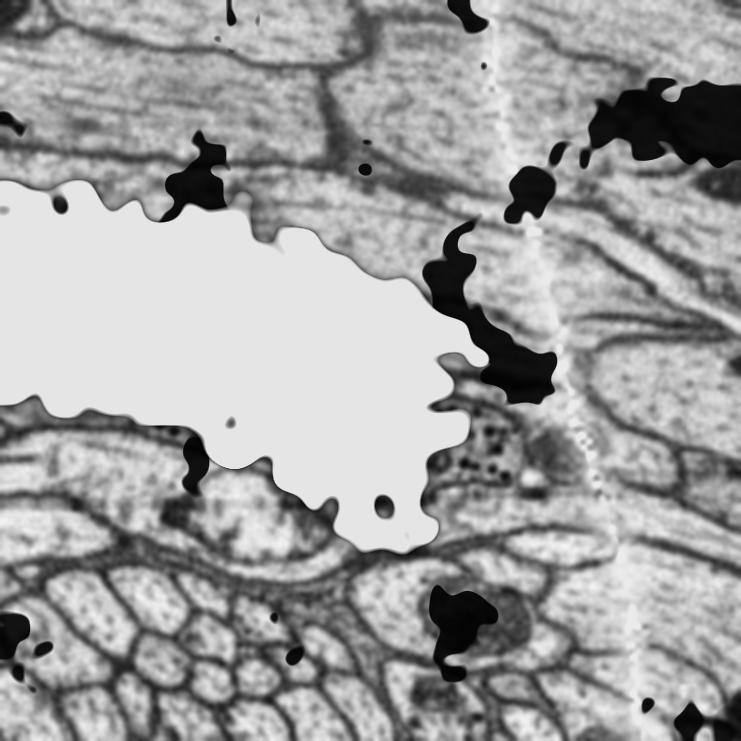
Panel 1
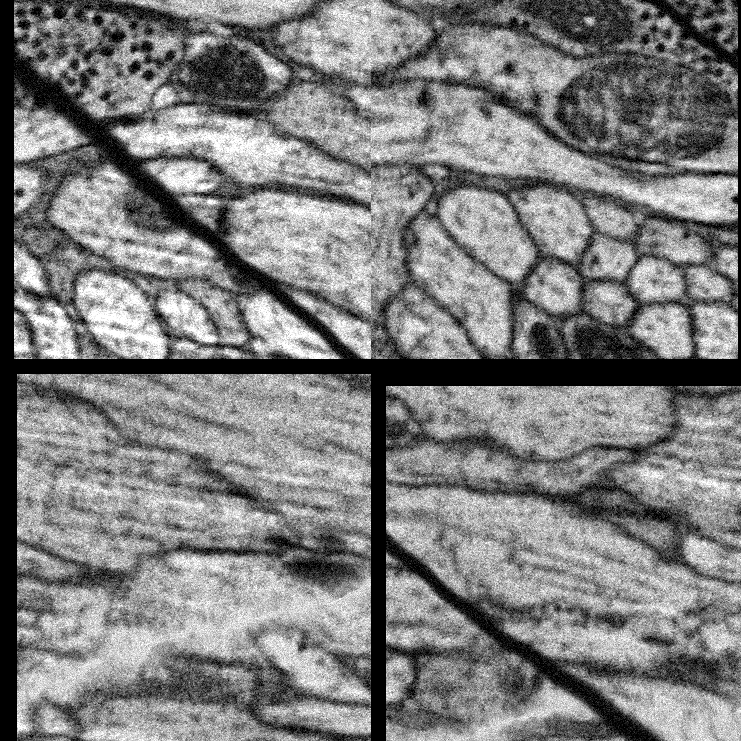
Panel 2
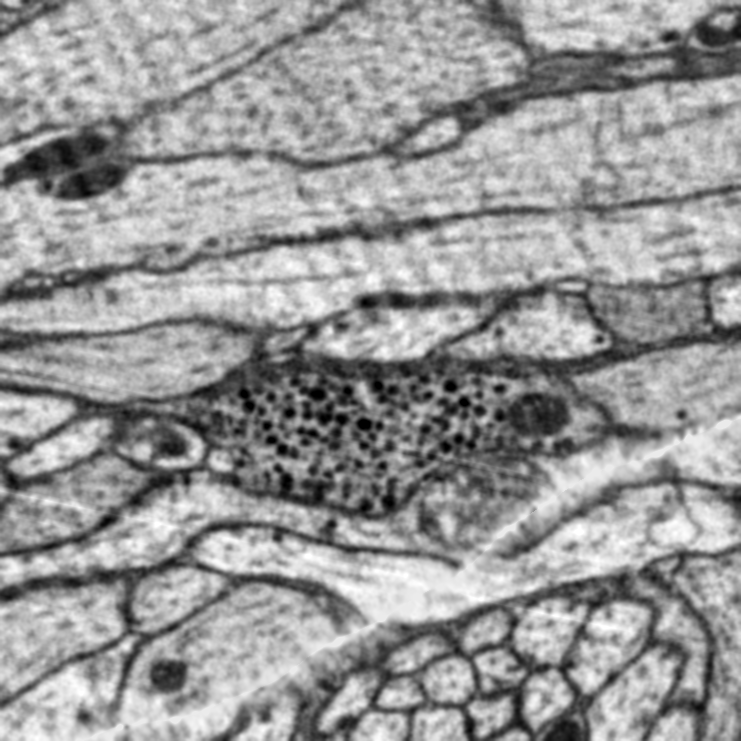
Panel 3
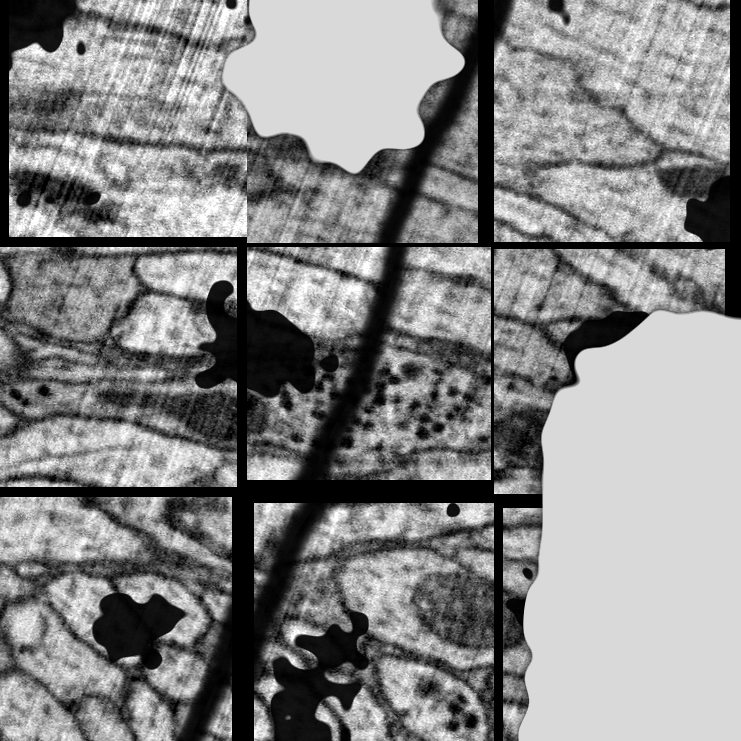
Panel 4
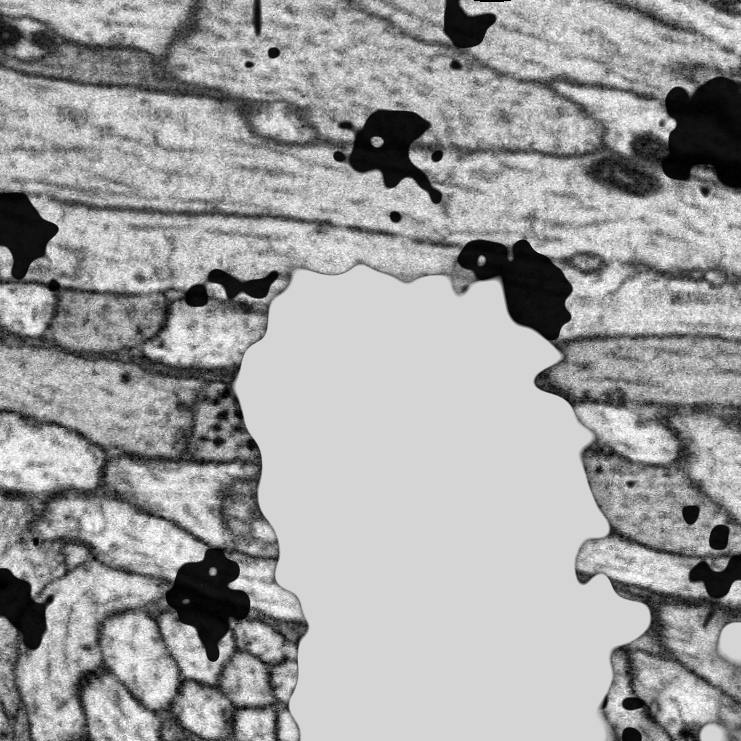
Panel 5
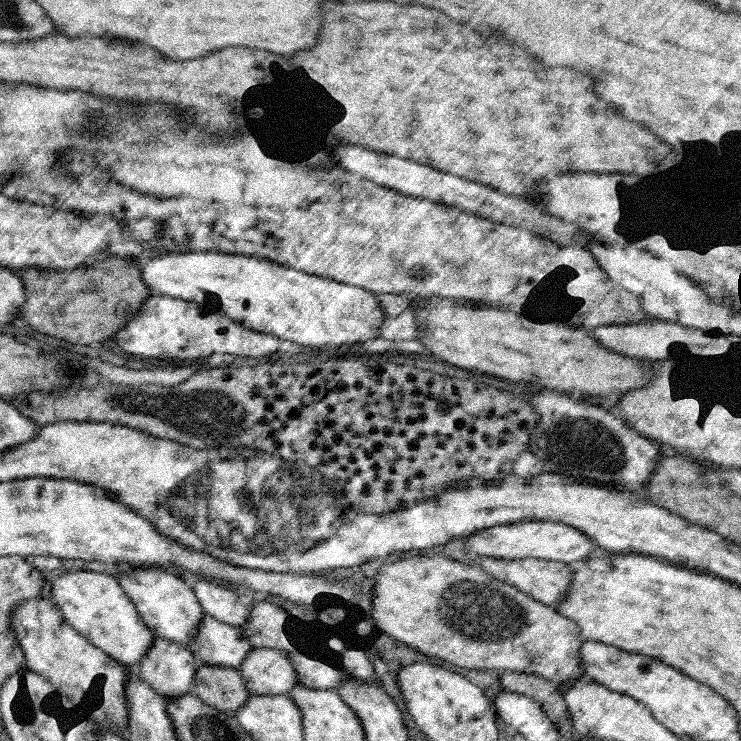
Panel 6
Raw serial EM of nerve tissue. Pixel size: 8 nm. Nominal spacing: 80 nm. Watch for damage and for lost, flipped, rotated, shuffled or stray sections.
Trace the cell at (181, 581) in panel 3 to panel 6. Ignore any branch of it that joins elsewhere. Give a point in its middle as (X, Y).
(548, 581)

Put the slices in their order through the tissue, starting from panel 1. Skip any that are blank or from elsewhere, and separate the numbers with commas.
1, 4, 6, 2, 3, 5

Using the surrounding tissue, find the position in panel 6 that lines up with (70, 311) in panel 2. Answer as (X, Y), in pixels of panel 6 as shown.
(407, 710)

